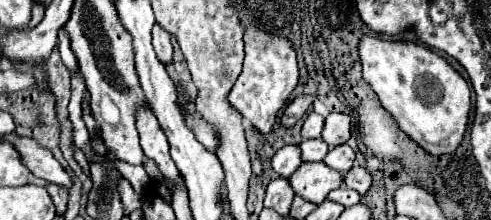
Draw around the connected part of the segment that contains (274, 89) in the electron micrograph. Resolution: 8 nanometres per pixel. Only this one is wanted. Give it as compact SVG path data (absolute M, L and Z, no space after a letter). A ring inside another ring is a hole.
M256 27L246 29L244 49L246 49L244 69L230 91L230 103L242 113L244 119L250 121L252 127L260 129L262 133L270 133L278 111L284 107L288 95L294 91L298 83L296 53L288 39L262 33L262 29Z

